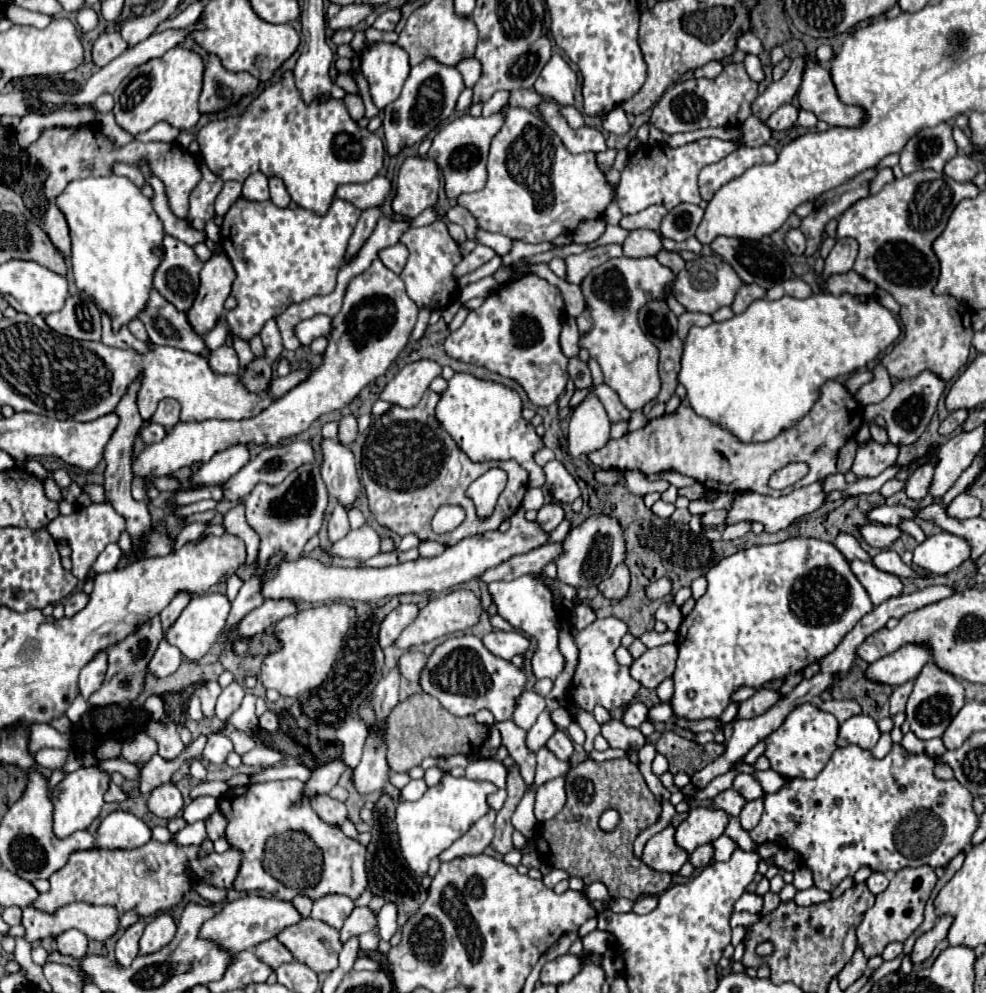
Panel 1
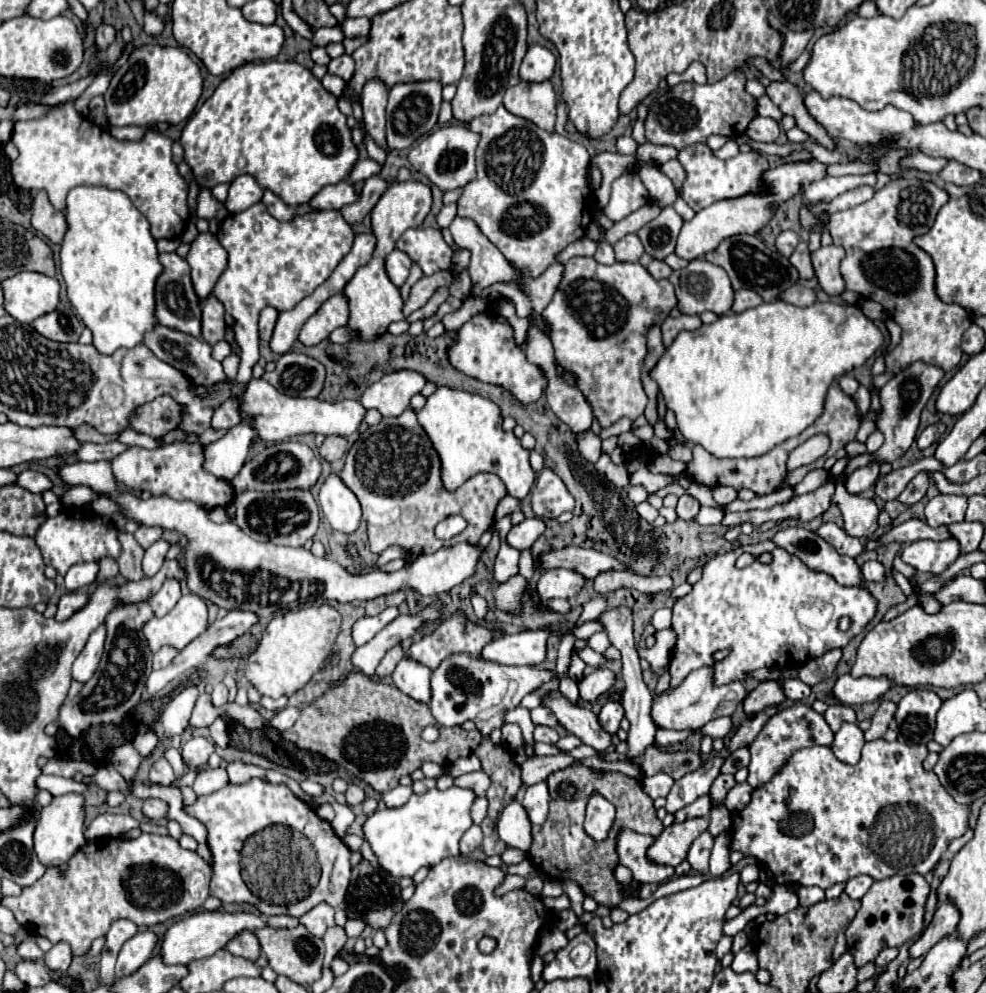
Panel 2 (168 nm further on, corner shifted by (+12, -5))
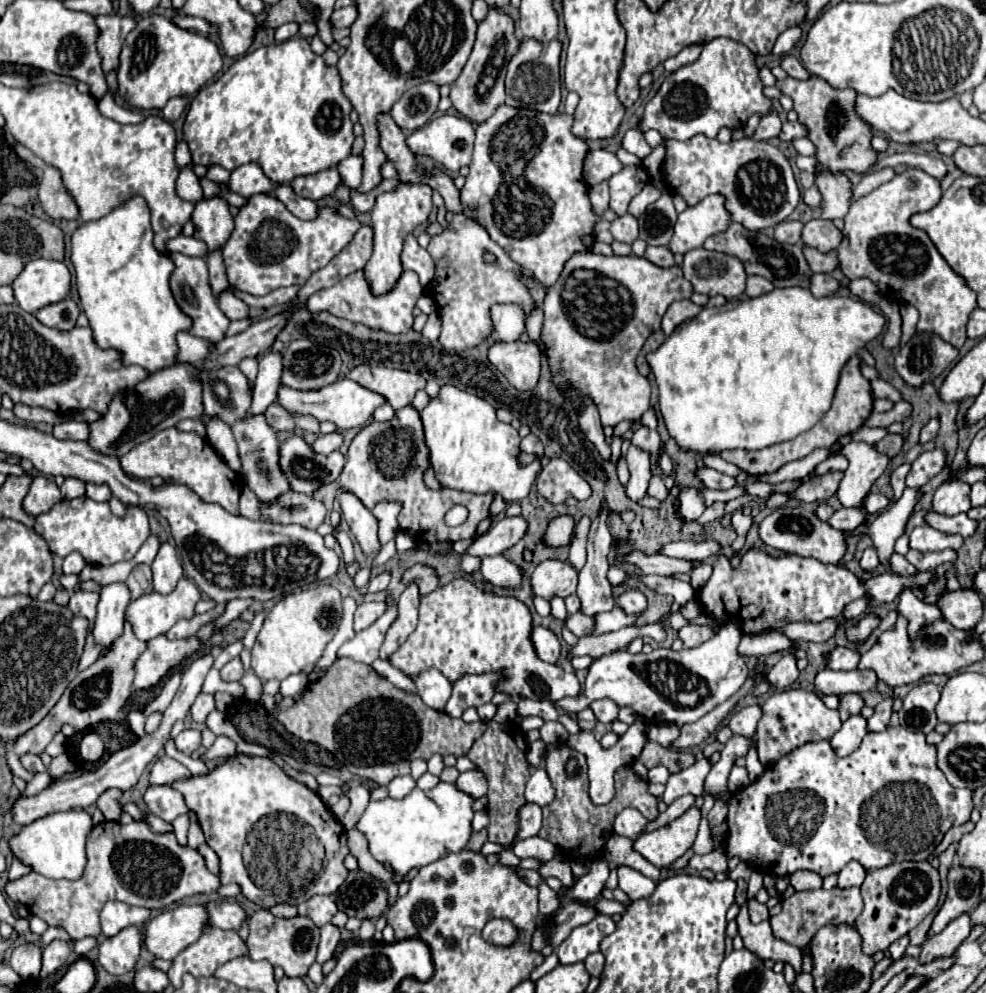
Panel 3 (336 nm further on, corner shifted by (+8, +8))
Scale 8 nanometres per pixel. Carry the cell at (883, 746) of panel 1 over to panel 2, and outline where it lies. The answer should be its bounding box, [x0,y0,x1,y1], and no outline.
[865,701,897,741]

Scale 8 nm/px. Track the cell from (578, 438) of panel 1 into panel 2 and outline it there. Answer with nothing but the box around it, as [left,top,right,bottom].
[577,431,601,463]

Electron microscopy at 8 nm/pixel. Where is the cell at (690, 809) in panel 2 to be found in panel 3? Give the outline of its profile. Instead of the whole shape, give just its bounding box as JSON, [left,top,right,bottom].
[647,794,695,830]

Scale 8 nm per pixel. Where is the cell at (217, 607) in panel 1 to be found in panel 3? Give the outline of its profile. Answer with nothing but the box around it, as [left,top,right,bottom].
[125,578,201,640]

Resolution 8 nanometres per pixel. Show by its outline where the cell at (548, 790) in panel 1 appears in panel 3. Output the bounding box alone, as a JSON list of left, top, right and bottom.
[525,766,555,806]

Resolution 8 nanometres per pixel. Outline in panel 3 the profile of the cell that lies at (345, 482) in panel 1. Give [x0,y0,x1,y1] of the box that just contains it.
[337,488,381,554]

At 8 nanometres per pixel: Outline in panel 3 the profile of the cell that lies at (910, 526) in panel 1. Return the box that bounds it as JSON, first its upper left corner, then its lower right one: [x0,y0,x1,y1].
[865,492,889,514]

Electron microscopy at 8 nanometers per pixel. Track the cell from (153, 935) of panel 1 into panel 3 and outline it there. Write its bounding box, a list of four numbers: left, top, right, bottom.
[99,926,141,974]

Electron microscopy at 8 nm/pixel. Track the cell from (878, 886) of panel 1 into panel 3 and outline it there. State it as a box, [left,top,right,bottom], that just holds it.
[839,862,867,888]

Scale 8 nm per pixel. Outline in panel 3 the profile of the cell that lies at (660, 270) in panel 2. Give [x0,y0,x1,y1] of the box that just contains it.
[645,246,673,268]

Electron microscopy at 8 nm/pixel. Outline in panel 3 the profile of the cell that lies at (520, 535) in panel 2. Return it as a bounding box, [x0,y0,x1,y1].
[467,516,527,558]

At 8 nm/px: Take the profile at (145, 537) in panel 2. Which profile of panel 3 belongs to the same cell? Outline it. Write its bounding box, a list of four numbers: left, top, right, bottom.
[35,496,151,566]

